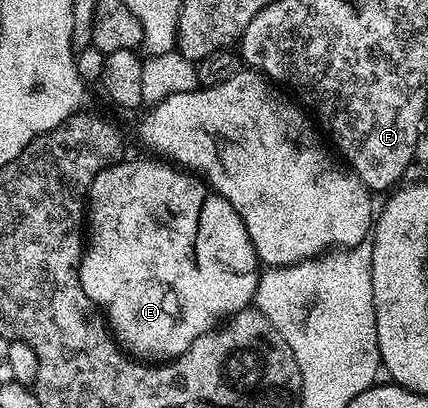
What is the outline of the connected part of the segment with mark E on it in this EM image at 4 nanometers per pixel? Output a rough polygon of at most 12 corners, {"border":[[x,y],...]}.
{"border":[[164,159],[95,174],[83,294],[176,358],[254,303],[226,197]]}

